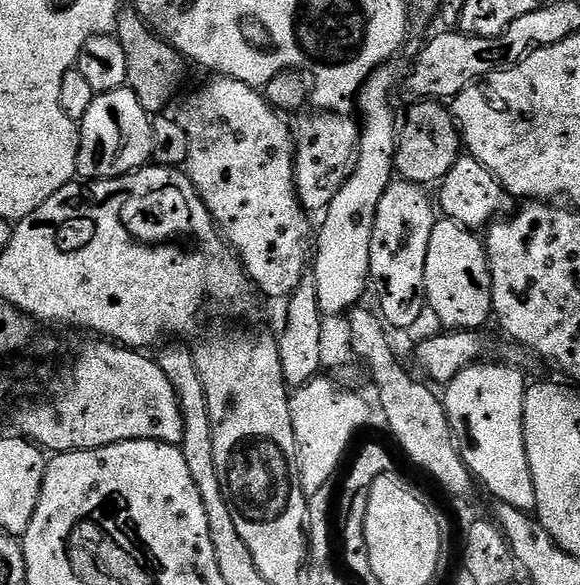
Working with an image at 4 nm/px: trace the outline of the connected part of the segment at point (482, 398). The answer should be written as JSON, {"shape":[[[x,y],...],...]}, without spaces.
{"shape":[[[485,360],[476,366],[468,366],[455,380],[445,387],[443,401],[453,440],[457,443],[459,456],[465,461],[465,467],[478,483],[481,482],[494,495],[496,501],[511,504],[511,508],[532,511],[536,507],[535,484],[531,476],[531,468],[527,460],[525,447],[525,391],[527,381],[516,366],[498,364],[493,360]]]}

